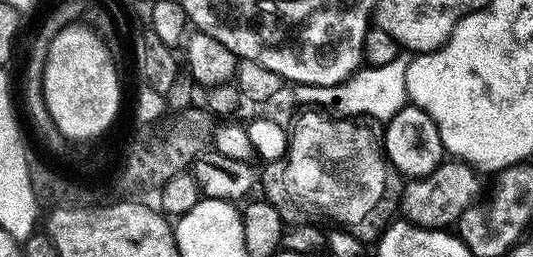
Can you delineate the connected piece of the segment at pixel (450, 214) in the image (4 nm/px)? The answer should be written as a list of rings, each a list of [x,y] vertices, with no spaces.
[[[443,160],[430,174],[422,178],[407,181],[402,187],[402,204],[400,214],[405,221],[413,223],[414,226],[423,226],[429,230],[441,230],[450,228],[457,223],[460,215],[470,206],[479,201],[478,193],[482,190],[482,182],[479,171],[461,160]]]

